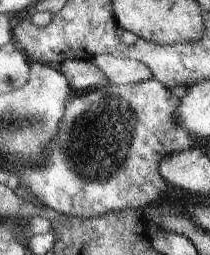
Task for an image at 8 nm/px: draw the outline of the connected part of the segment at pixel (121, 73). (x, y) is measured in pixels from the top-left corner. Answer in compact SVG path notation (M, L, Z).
M102 54L90 60L106 76L110 86L128 86L128 84L138 84L152 78L152 70L132 58L118 58L118 56Z

